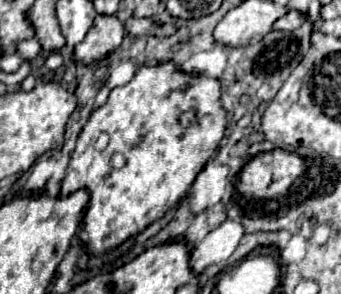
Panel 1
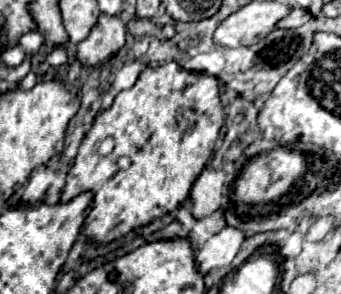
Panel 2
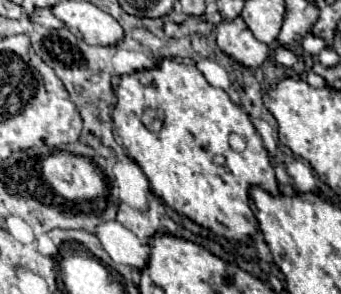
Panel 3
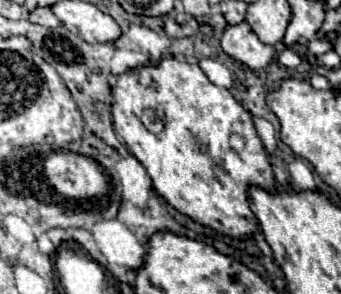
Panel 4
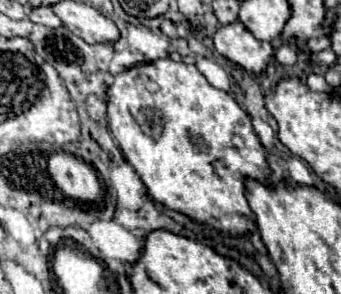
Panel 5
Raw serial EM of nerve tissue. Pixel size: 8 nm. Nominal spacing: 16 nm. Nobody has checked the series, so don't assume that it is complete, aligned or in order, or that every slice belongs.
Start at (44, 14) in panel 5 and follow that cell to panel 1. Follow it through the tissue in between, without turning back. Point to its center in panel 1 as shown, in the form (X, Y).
(292, 20)

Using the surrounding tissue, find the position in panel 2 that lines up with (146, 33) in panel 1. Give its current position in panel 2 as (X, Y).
(148, 35)

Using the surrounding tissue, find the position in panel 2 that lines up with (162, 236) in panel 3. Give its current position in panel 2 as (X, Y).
(181, 238)

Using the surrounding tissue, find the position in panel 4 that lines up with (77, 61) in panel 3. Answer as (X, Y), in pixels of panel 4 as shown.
(78, 61)

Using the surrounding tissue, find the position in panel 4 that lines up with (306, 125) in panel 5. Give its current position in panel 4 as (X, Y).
(311, 123)

